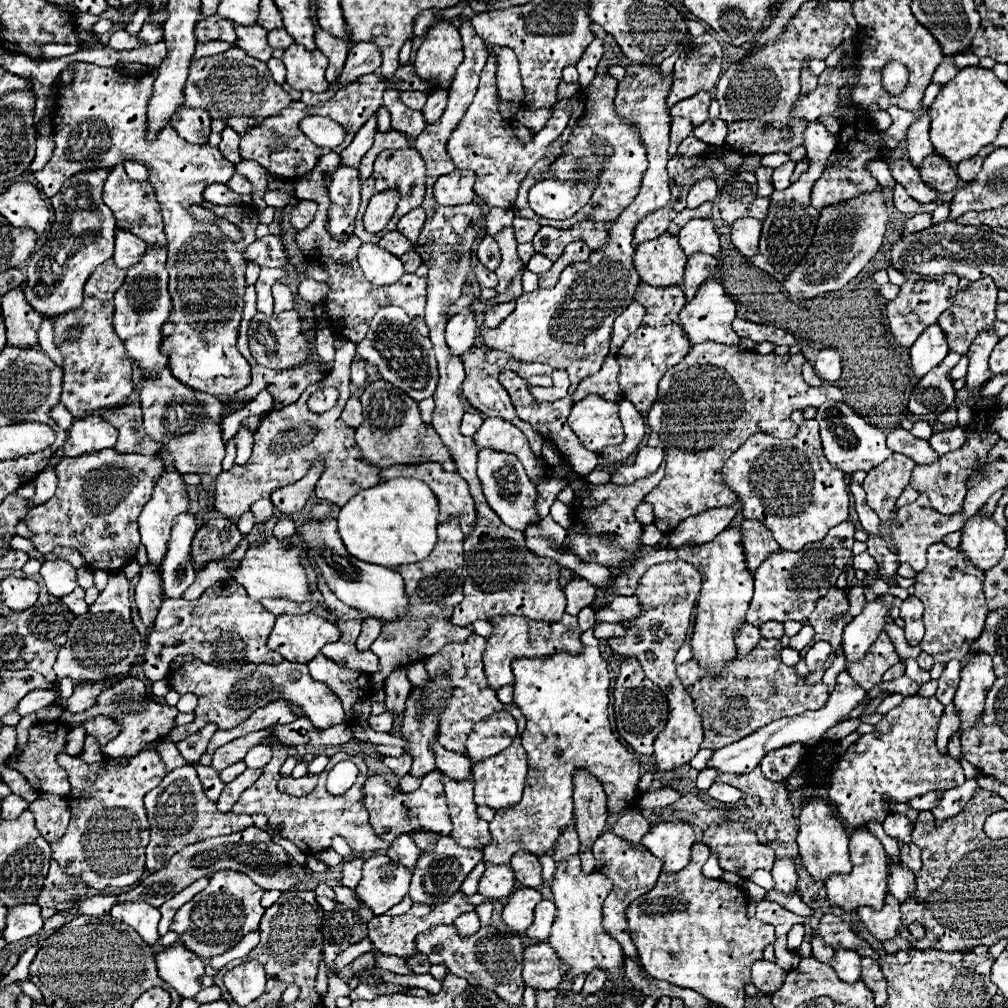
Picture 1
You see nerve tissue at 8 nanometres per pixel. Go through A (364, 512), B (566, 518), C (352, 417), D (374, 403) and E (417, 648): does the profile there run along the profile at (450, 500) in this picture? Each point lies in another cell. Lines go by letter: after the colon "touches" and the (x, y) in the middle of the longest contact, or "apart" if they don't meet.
A: touches (425, 483)
B: apart
C: apart
D: touches (420, 463)
E: touches (458, 523)

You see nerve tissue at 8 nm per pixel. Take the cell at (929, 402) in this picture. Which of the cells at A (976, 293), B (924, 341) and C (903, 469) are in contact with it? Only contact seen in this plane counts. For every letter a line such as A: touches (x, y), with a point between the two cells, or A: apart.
A: touches (955, 351)
B: touches (934, 367)
C: apart

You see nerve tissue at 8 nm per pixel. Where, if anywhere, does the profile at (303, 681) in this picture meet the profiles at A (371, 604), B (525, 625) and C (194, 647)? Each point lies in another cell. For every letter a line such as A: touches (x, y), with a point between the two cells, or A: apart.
A: apart
B: apart
C: touches (242, 665)

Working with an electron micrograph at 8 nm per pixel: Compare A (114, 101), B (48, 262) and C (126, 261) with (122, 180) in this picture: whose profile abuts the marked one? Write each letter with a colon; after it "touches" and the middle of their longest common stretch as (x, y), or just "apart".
A: touches (160, 210)
B: touches (105, 202)
C: touches (134, 234)

